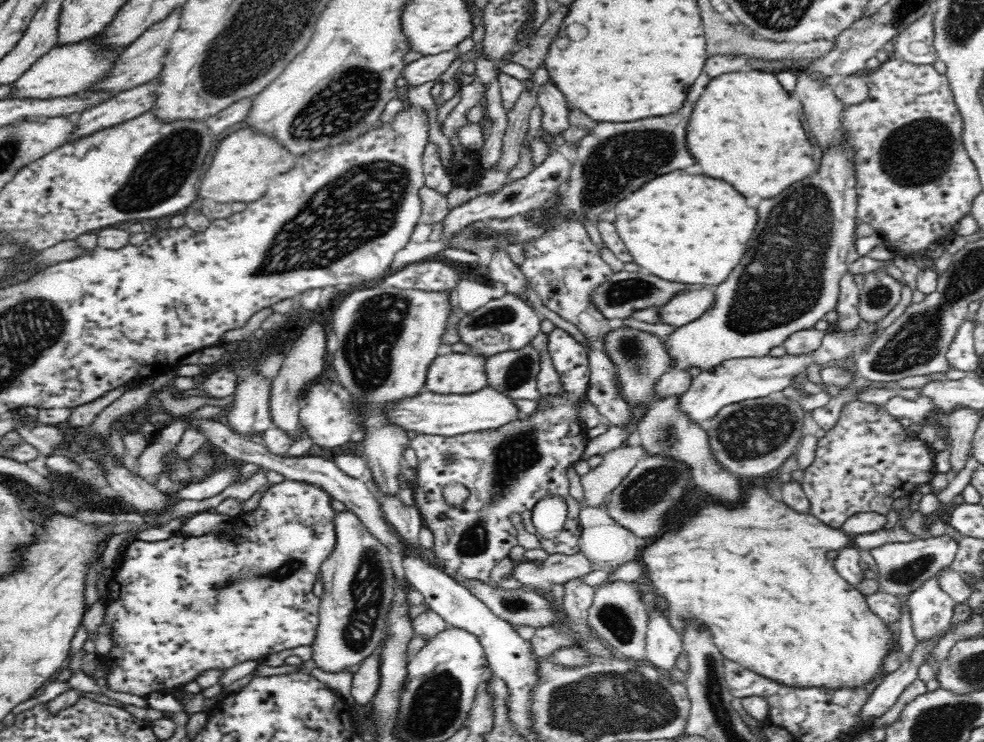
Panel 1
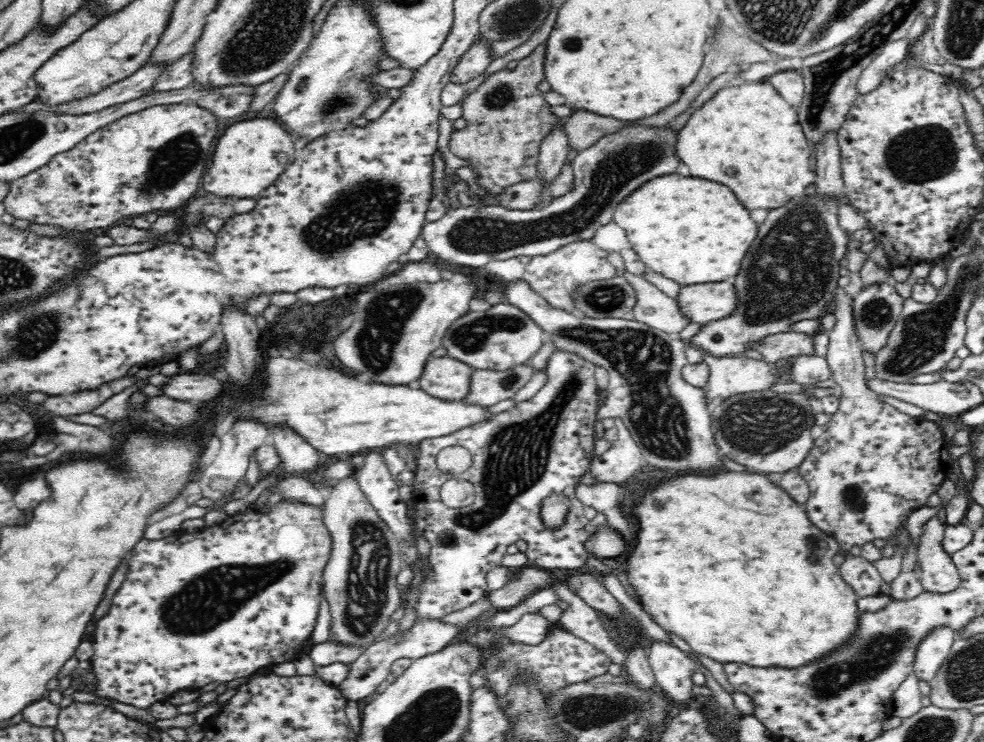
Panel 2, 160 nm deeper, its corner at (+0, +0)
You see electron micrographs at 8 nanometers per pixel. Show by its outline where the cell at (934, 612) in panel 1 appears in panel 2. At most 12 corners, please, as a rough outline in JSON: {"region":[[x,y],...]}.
{"region":[[940,627],[924,637],[913,662],[918,680],[936,676],[955,639]]}

